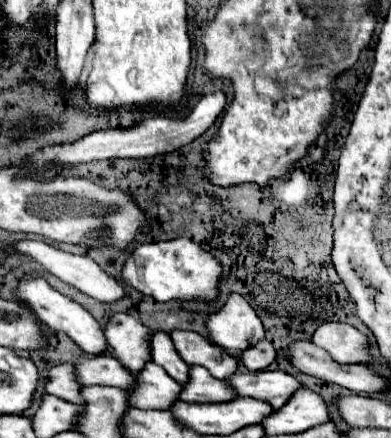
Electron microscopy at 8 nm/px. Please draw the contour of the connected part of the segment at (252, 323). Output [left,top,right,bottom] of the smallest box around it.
[208,293,264,353]

